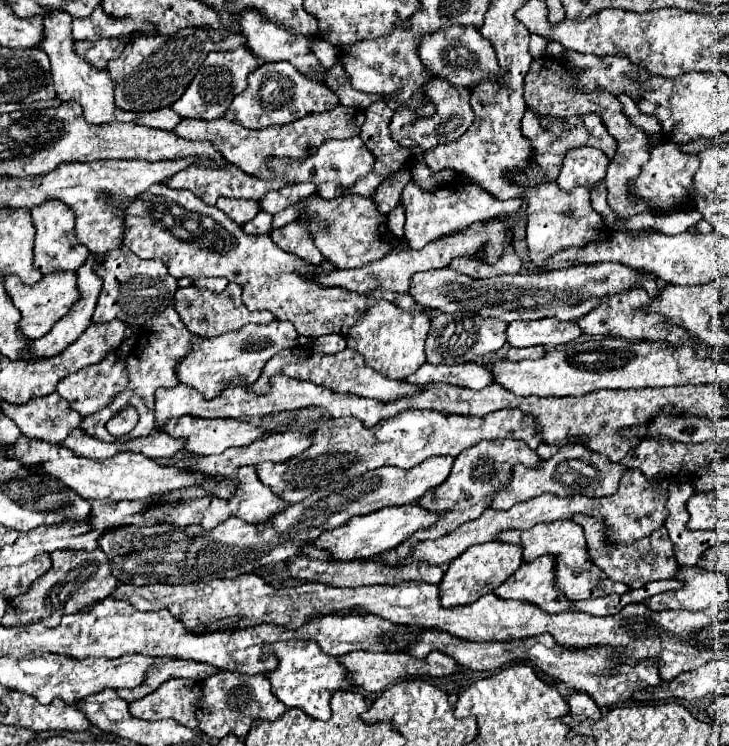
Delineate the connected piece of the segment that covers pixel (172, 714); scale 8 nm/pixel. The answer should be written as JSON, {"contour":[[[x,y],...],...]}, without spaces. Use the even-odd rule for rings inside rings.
{"contour":[[[172,678],[148,694],[146,698],[130,702],[130,714],[142,720],[162,720],[172,718],[186,728],[196,730],[196,708],[200,700],[200,684],[190,682],[190,678]]]}

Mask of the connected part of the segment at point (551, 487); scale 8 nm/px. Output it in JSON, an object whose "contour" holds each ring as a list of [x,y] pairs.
{"contour":[[[566,444],[558,450],[548,460],[542,460],[538,468],[526,468],[526,466],[514,466],[512,480],[508,486],[504,486],[492,500],[492,508],[508,510],[510,506],[518,502],[526,502],[530,498],[542,496],[542,494],[554,494],[554,496],[574,496],[574,494],[584,494],[584,496],[610,496],[618,488],[618,480],[622,474],[626,474],[626,466],[610,462],[608,458],[602,458],[602,454],[590,454],[586,446],[572,446]]]}

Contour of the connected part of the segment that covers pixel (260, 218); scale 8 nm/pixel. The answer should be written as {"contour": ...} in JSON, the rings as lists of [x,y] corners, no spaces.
{"contour":[[[260,210],[250,222],[246,222],[242,226],[242,230],[246,234],[252,234],[252,236],[256,236],[256,234],[268,234],[270,232],[270,222],[272,222],[272,214],[266,214],[264,210]]]}

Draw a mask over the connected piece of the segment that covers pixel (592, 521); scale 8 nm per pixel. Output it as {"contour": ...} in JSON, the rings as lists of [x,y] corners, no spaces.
{"contour":[[[574,514],[572,520],[582,524],[584,536],[588,538],[588,554],[592,556],[592,564],[598,566],[600,570],[604,570],[608,578],[612,578],[616,582],[624,582],[630,588],[638,588],[652,580],[666,580],[666,578],[676,576],[676,572],[678,572],[676,550],[674,550],[672,540],[668,538],[668,530],[664,526],[660,530],[656,530],[654,534],[650,534],[650,538],[640,538],[638,542],[634,542],[630,546],[622,546],[616,542],[614,544],[606,542],[606,522],[598,520],[594,516],[586,516],[586,514]]]}

